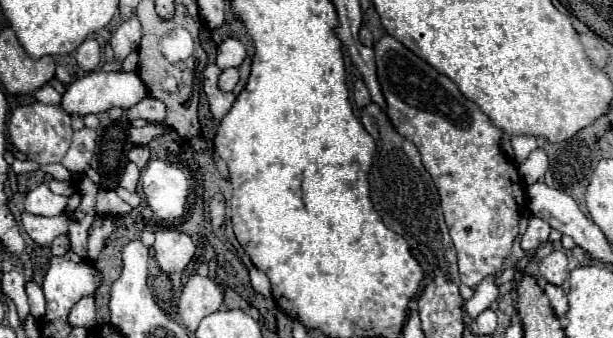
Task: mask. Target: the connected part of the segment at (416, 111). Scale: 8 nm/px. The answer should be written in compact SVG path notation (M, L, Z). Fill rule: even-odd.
M383 36L373 50L389 120L403 138L419 148L423 166L441 196L445 224L457 250L461 282L477 286L503 266L519 234L517 224L525 208L521 176L499 146L503 132L445 74L415 56L393 36Z

